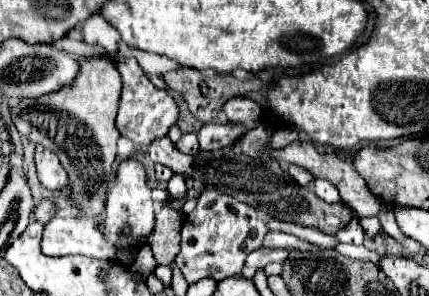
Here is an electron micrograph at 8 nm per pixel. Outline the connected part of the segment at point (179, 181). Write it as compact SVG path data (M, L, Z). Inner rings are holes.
M173 174L173 178L171 178L169 184L167 184L167 192L169 192L171 196L177 196L177 198L179 198L179 194L185 194L185 190L187 190L187 186L185 186L185 176Z

